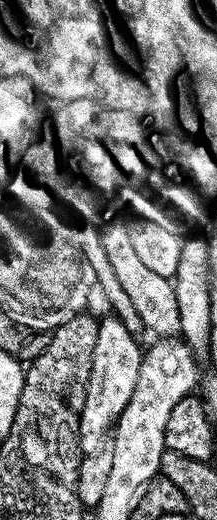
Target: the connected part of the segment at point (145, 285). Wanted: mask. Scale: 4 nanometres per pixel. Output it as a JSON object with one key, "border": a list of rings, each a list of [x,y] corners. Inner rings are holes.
{"border":[[[124,223],[114,224],[110,229],[103,231],[102,242],[112,267],[116,270],[117,279],[124,291],[132,298],[132,303],[142,319],[143,329],[155,332],[158,338],[173,337],[180,329],[180,306],[176,306],[176,290],[171,280],[160,278],[147,264],[138,257],[132,243],[132,234]]]}

